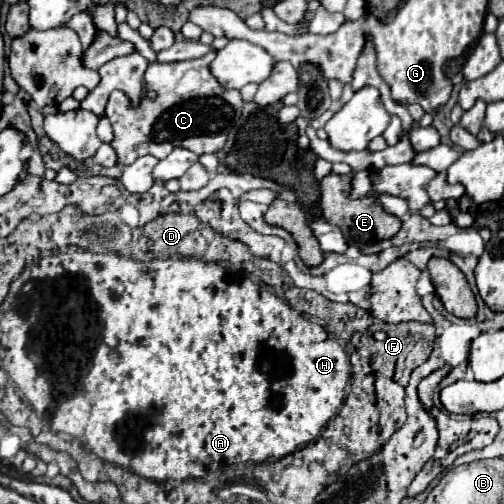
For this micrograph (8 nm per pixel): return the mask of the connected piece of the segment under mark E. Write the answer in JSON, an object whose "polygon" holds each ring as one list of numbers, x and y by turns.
{"polygon":[[353,171,347,173,347,175,327,175,325,179,321,179,321,211,323,211,323,219,337,225,343,235,345,235,345,241,349,245,355,245,359,249,367,247,367,245,373,245,377,241,383,241,383,239,389,239,393,237,399,229,401,229,401,221,393,215,387,215,383,211,383,207,377,203,375,197,363,197,363,199,351,199,349,193,351,193,351,181,353,181]]}

